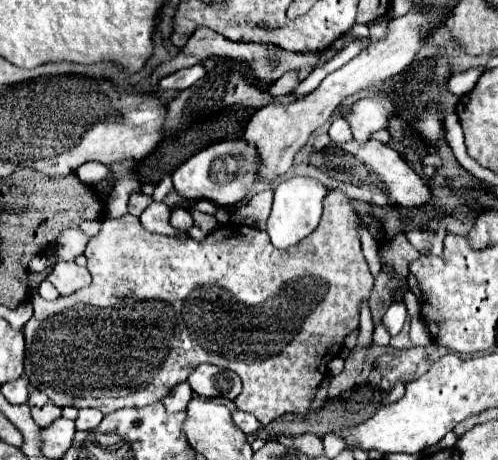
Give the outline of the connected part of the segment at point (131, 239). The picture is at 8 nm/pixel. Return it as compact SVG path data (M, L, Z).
M332 189L324 197L324 213L322 213L318 229L312 235L308 235L306 239L302 239L298 245L292 245L288 249L276 249L270 243L266 231L260 231L258 227L248 227L248 225L242 225L242 223L226 223L226 225L218 227L216 231L212 231L206 239L196 241L190 235L188 237L178 237L178 235L168 237L168 235L148 233L146 229L142 229L138 217L134 217L130 213L124 215L124 217L118 217L118 219L106 217L102 221L98 235L88 241L86 251L84 251L84 255L88 259L86 267L92 275L90 287L80 289L80 291L66 295L66 297L58 297L54 301L46 301L40 295L34 295L30 299L30 303L34 305L34 315L24 325L24 337L26 337L24 371L34 369L38 373L44 373L44 369L84 369L82 375L76 375L76 379L70 377L72 385L68 385L64 379L58 379L56 371L52 371L50 375L42 377L42 381L36 381L34 387L44 391L50 397L50 401L58 407L68 407L68 405L78 407L78 409L80 407L94 407L94 409L100 409L104 415L108 415L108 413L122 409L122 407L144 407L144 405L150 405L154 401L160 401L168 395L168 391L174 385L186 381L190 377L192 369L196 369L196 365L212 363L212 365L232 369L234 373L238 373L242 377L244 391L234 403L240 411L252 413L262 425L268 425L274 419L288 415L288 413L304 415L304 413L310 411L310 401L314 397L316 387L322 383L322 379L328 373L328 361L340 353L340 349L332 349L332 347L344 345L344 339L358 327L358 305L360 305L362 299L370 297L370 291L372 291L372 285L374 285L368 263L362 255L358 223L360 223L360 217L358 217L356 209L352 207L350 199L340 189Z

